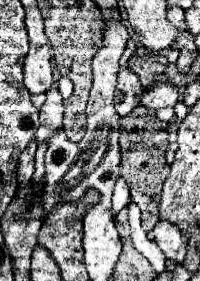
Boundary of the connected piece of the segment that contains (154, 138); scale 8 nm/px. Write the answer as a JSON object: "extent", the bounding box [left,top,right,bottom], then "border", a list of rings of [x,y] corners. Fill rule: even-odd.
{"extent":[120,129,168,231],"border":[[[120,129],[120,175],[126,179],[132,201],[142,209],[142,229],[152,231],[158,219],[158,205],[160,205],[160,193],[162,183],[168,177],[168,163],[164,159],[164,153],[168,149],[168,139],[162,139],[164,129]]]}

